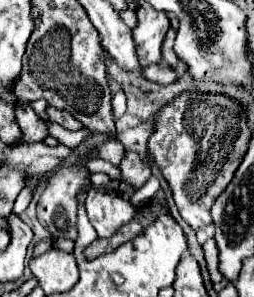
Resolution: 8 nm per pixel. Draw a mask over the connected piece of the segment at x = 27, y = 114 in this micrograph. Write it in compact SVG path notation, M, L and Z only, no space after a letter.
M28 103L16 105L16 117L18 117L18 127L22 127L22 141L18 143L36 143L48 135L48 127L34 115Z

